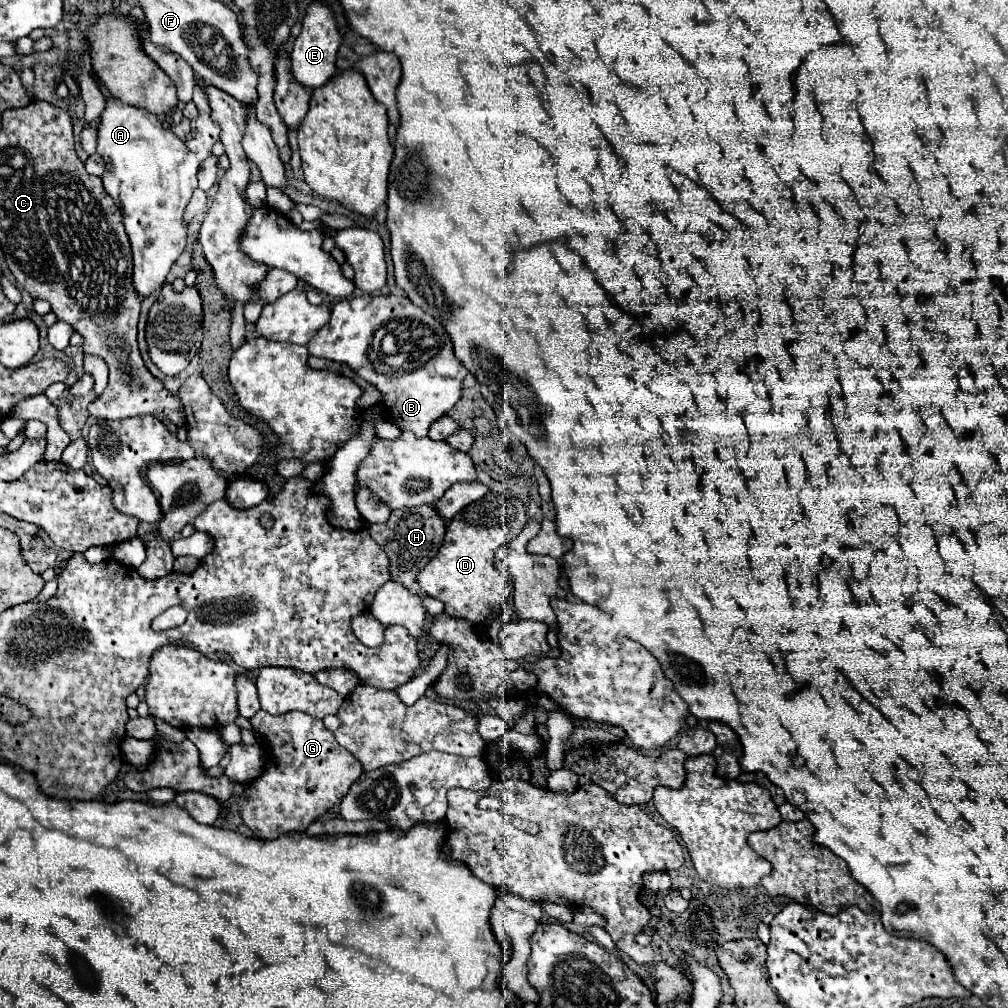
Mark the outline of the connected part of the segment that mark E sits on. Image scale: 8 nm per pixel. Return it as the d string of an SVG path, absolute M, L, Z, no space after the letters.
M313 2L303 20L303 30L293 44L293 52L289 54L293 80L311 90L321 88L335 74L335 54L339 46L341 46L341 34L337 32L337 24L331 10L321 2Z

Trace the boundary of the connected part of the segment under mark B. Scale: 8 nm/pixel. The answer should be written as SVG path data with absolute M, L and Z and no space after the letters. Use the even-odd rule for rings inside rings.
M359 294L339 300L331 310L329 322L309 340L309 354L343 362L355 370L359 378L367 380L381 392L387 418L401 430L411 430L417 436L425 436L429 426L455 406L455 402L461 398L463 378L467 374L467 368L463 368L463 364L453 354L453 344L445 328L433 316L427 316L419 306L411 304L405 296L395 294ZM391 320L399 320L399 326L393 334L397 336L399 350L413 356L415 370L385 376L373 370L367 352L373 334ZM421 352L433 352L433 356L425 362L419 362Z

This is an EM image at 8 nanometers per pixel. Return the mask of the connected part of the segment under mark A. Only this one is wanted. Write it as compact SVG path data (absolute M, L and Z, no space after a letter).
M107 100L107 108L101 114L99 124L99 144L97 152L105 160L103 186L109 196L115 200L119 210L123 212L123 224L131 240L133 250L133 288L137 296L143 300L145 296L161 290L165 278L173 266L173 262L181 256L187 244L187 224L183 222L183 210L191 200L193 190L197 188L197 156L185 146L181 138L177 138L169 128L165 128L155 114L123 104L119 100Z

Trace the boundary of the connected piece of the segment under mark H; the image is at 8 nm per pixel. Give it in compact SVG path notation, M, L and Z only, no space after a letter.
M415 506L415 508L403 508L391 512L391 518L387 524L371 524L369 532L373 540L387 552L391 562L391 578L401 582L405 588L409 588L417 574L423 570L423 566L437 554L437 550L443 544L447 522L435 514L433 506Z

